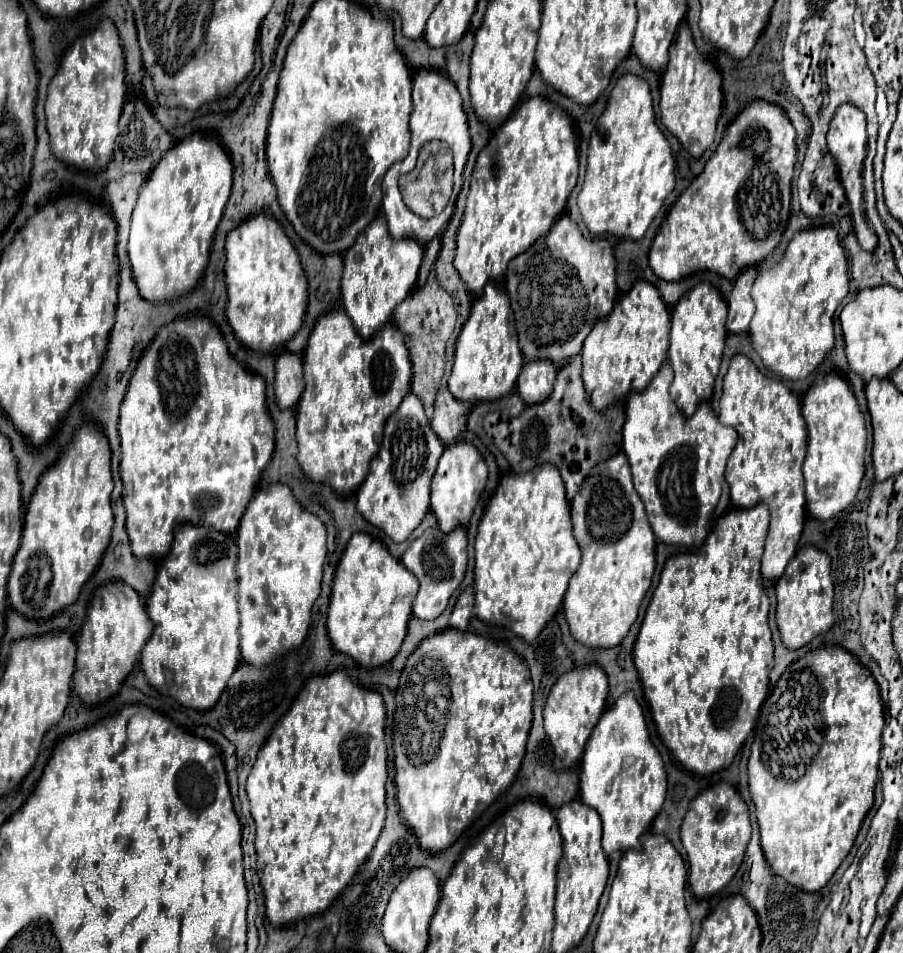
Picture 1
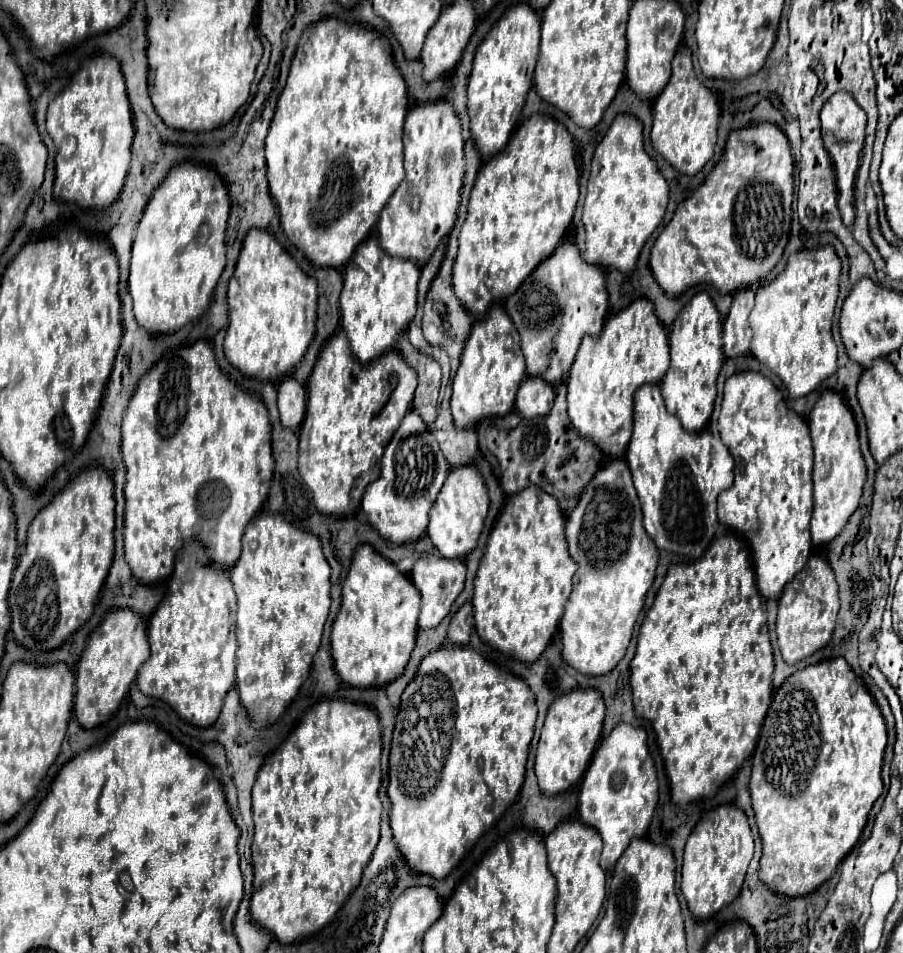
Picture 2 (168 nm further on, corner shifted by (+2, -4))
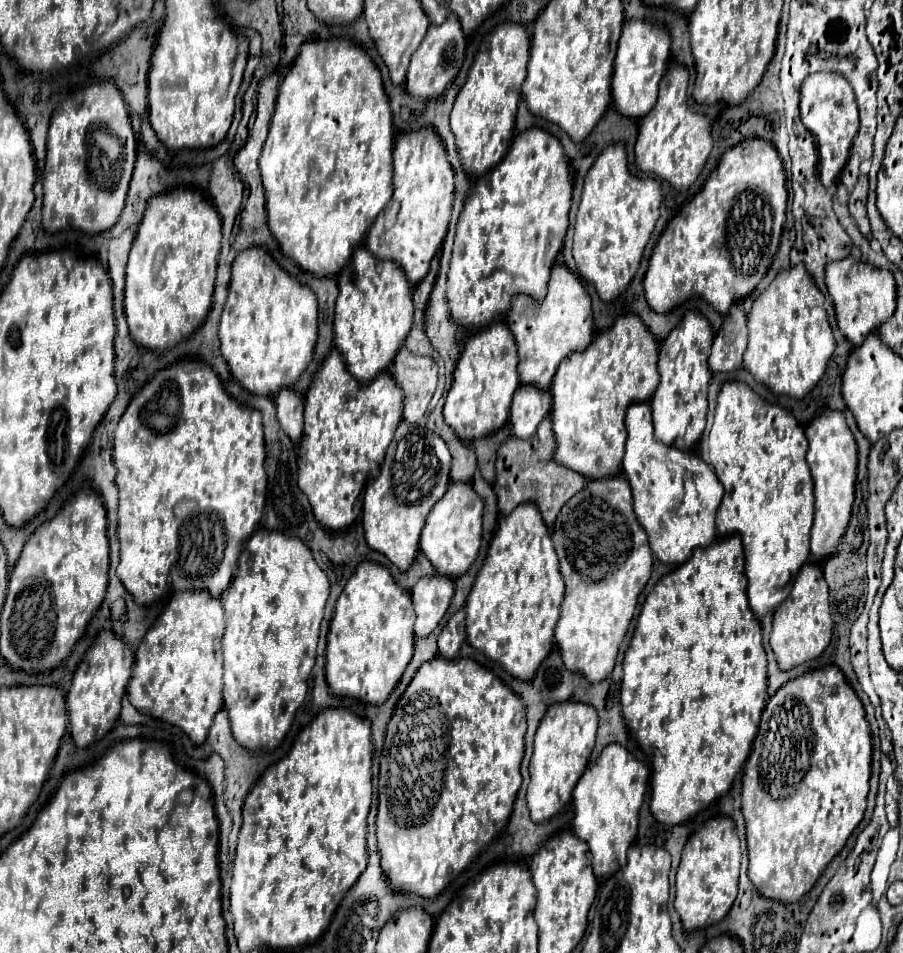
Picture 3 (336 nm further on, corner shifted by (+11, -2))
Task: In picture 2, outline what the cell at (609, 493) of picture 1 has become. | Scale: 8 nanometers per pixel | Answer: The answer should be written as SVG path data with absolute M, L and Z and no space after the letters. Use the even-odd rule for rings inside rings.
M623 458L611 460L605 468L601 468L595 478L585 486L585 492L581 494L581 500L577 508L567 518L567 544L569 554L577 562L577 572L573 576L573 592L569 596L569 602L565 606L563 618L561 618L561 642L563 642L563 658L569 666L575 670L589 674L589 676L603 676L609 674L625 656L633 626L637 622L637 616L645 604L645 594L649 586L655 580L655 568L657 568L657 548L649 540L647 532L643 530L643 514L637 490L631 480L629 466ZM601 538L605 540L601 542ZM617 540L625 540L625 548L617 546ZM603 552L605 562L599 560L595 554Z

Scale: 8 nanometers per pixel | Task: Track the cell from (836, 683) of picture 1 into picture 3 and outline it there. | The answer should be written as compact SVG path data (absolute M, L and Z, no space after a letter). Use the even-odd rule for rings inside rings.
M834 664L786 682L766 704L758 736L744 766L742 814L748 838L748 876L766 898L798 902L844 848L864 818L872 762L872 734L864 706L842 670Z

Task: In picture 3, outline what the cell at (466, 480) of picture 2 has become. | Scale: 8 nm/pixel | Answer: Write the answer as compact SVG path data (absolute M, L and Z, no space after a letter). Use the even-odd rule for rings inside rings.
M452 484L430 510L420 534L420 550L434 564L438 574L458 578L478 556L482 534L482 498L470 484ZM476 502L476 504L474 504Z

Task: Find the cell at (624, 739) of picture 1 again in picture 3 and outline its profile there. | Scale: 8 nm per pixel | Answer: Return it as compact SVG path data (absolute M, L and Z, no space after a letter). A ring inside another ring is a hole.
M608 744L594 764L590 764L574 788L574 832L588 842L592 866L598 878L610 876L618 864L624 864L626 850L636 840L638 814L644 802L650 770L634 758L622 744Z

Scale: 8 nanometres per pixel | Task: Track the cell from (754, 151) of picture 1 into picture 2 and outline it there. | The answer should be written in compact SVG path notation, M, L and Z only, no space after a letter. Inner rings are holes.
M763 122L763 124L753 124L749 128L743 128L739 132L733 132L727 140L725 154L723 154L721 162L713 168L713 172L707 176L707 180L693 192L693 196L687 198L683 204L679 204L673 220L663 228L657 242L653 244L653 248L651 248L651 270L653 270L653 276L655 276L657 284L661 286L661 290L667 296L681 296L687 288L691 288L699 282L715 286L719 290L719 294L733 294L735 290L743 290L743 286L751 286L753 282L759 282L761 278L765 278L775 268L775 264L779 262L779 258L785 250L785 244L789 240L789 226L791 226L791 202L793 202L793 156L791 156L789 140L781 132L781 128L777 128L775 124Z

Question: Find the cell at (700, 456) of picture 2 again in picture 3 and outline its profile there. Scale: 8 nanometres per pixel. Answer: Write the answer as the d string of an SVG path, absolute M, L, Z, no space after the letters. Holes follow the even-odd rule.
M632 402L628 406L626 432L628 432L628 440L626 440L624 460L622 460L622 472L632 486L634 514L650 536L652 552L662 562L682 564L692 556L694 550L706 548L714 542L714 538L716 538L714 516L716 516L718 504L722 500L722 484L718 482L712 466L708 466L696 450L678 450L676 446L666 446L654 438L650 402Z

